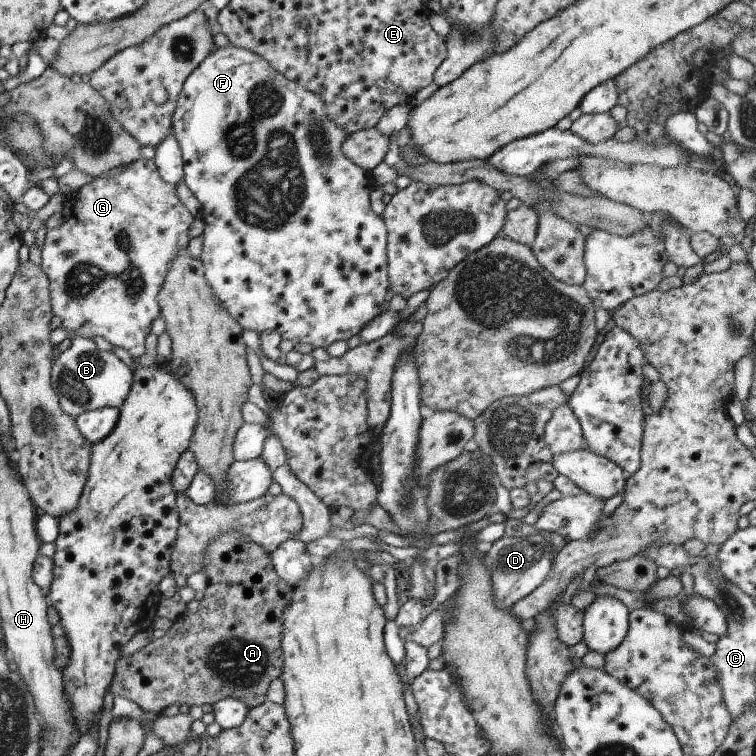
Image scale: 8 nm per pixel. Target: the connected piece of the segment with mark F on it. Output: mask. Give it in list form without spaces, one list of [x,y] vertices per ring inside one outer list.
[[[228,44],[222,48],[217,48],[212,54],[208,54],[196,67],[193,72],[185,79],[182,84],[181,92],[179,92],[175,110],[173,111],[171,120],[171,134],[177,139],[181,154],[182,154],[182,177],[185,186],[191,191],[191,194],[195,196],[197,202],[200,203],[199,218],[204,222],[205,228],[202,232],[202,251],[200,254],[200,261],[203,265],[204,277],[206,278],[207,284],[211,287],[214,295],[221,306],[231,315],[231,318],[235,320],[239,326],[245,330],[255,330],[258,334],[263,331],[277,331],[277,334],[282,339],[291,340],[291,342],[305,342],[311,344],[312,348],[326,348],[335,340],[347,340],[351,336],[358,334],[359,330],[365,326],[372,318],[379,316],[383,311],[387,310],[387,299],[389,298],[389,281],[387,276],[387,255],[386,255],[386,228],[381,216],[376,215],[370,207],[369,200],[369,188],[372,185],[370,177],[367,172],[361,170],[356,164],[349,162],[342,153],[340,148],[341,143],[345,140],[345,137],[349,134],[344,131],[343,128],[339,127],[329,116],[327,107],[323,104],[323,101],[315,94],[299,88],[297,84],[285,80],[283,75],[273,70],[267,64],[266,60],[263,60],[259,55],[254,52],[242,49],[239,47],[233,47]]]

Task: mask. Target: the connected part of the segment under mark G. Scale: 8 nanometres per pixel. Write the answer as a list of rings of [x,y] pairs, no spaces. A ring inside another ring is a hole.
[[[138,158],[136,161],[129,163],[124,172],[117,175],[103,176],[103,178],[97,178],[83,185],[74,193],[70,192],[63,196],[62,206],[63,223],[61,223],[61,226],[47,230],[40,248],[39,265],[48,278],[52,314],[61,318],[61,327],[70,334],[70,340],[74,336],[82,336],[91,340],[93,336],[102,336],[109,344],[127,350],[132,358],[141,356],[147,351],[144,346],[144,338],[149,333],[151,321],[159,314],[160,308],[156,296],[165,280],[170,262],[175,258],[175,255],[186,251],[189,240],[187,228],[189,228],[189,224],[193,222],[194,218],[177,199],[175,186],[163,182],[157,168],[155,168],[153,159]]]

